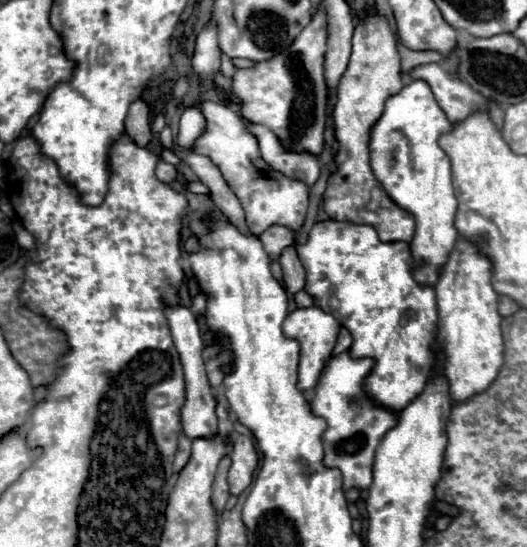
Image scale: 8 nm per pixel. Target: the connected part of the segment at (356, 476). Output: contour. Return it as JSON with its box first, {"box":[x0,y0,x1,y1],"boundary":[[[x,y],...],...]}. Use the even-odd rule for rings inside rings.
{"box":[311,352,399,490],"boundary":[[[349,352],[329,358],[315,386],[315,394],[311,398],[313,414],[321,416],[327,422],[327,430],[323,434],[323,448],[325,448],[323,464],[331,468],[339,468],[343,472],[343,490],[351,490],[351,488],[365,490],[371,486],[375,450],[385,438],[385,434],[399,420],[395,412],[375,406],[363,394],[361,382],[369,374],[371,366],[373,366],[371,358],[355,360],[349,356]]]}

